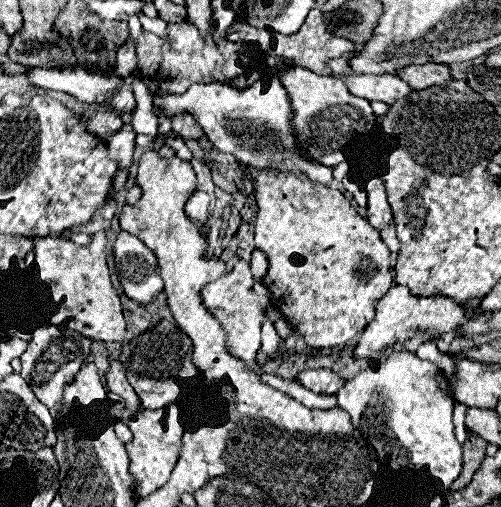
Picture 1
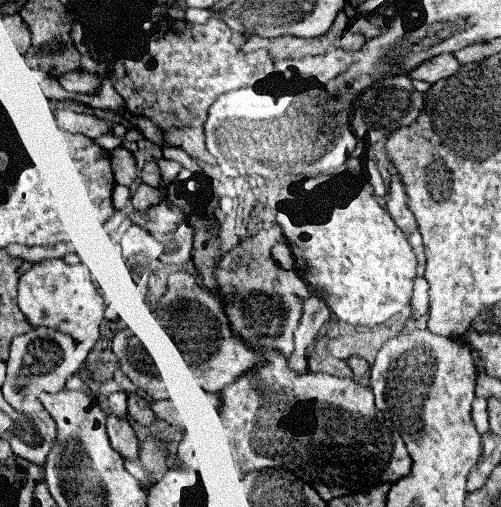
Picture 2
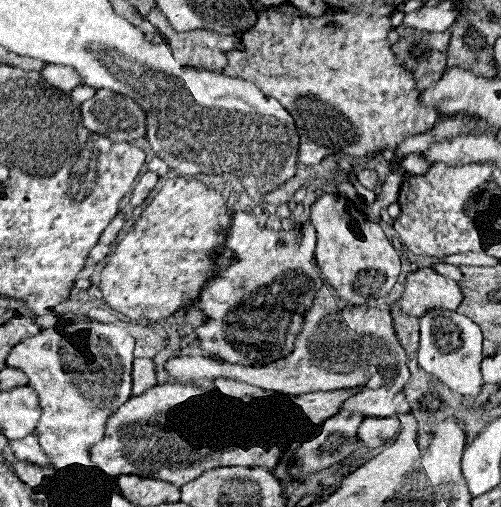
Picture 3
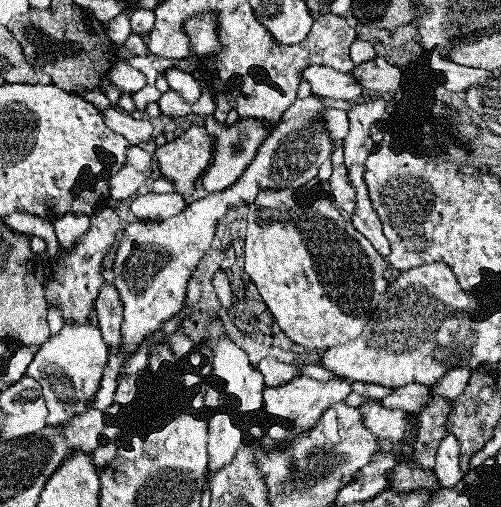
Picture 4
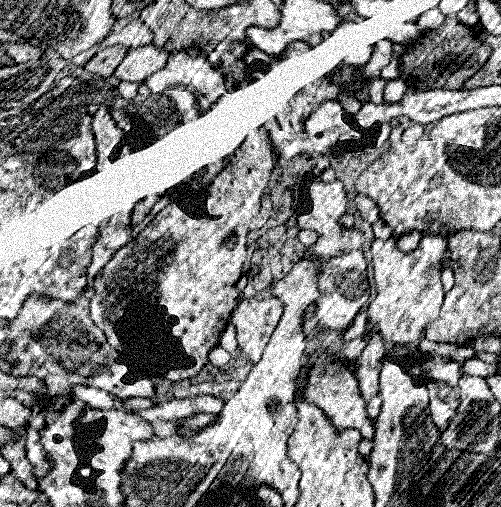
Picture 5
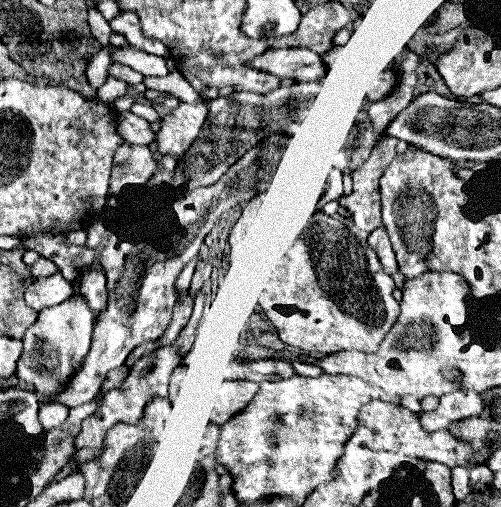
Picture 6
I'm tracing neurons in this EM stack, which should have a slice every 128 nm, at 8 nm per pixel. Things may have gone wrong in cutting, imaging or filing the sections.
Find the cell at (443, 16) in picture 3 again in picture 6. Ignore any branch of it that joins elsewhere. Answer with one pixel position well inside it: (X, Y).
(127, 24)

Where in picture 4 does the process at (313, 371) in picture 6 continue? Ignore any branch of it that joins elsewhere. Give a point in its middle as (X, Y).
(317, 372)

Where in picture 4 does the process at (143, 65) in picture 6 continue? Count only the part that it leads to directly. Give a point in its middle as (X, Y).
(183, 83)

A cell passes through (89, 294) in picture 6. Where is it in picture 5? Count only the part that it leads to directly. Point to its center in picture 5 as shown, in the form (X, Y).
(368, 363)

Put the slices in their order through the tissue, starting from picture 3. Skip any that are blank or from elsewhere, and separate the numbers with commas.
3, 2, 1, 5, 4, 6

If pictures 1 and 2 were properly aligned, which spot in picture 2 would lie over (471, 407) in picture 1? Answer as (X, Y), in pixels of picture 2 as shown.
(494, 398)

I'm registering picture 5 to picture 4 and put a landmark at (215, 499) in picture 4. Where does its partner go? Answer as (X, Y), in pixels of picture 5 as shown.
(277, 498)

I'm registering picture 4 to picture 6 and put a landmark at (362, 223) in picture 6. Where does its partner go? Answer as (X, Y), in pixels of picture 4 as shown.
(344, 207)

